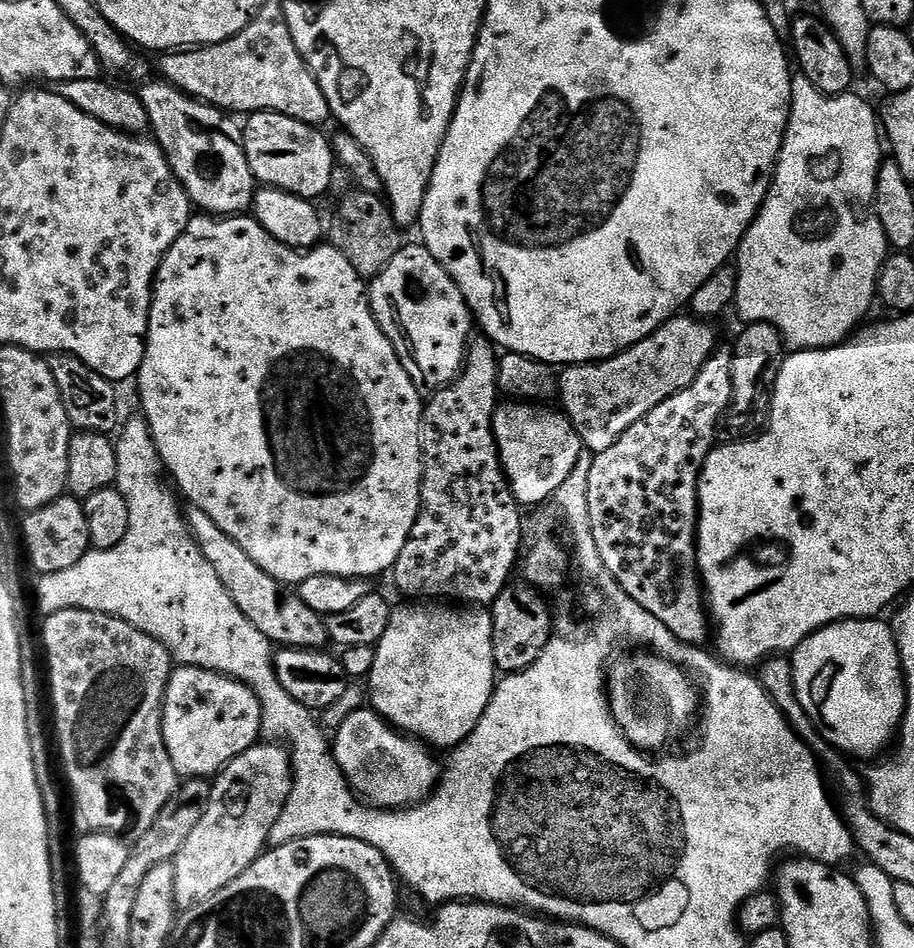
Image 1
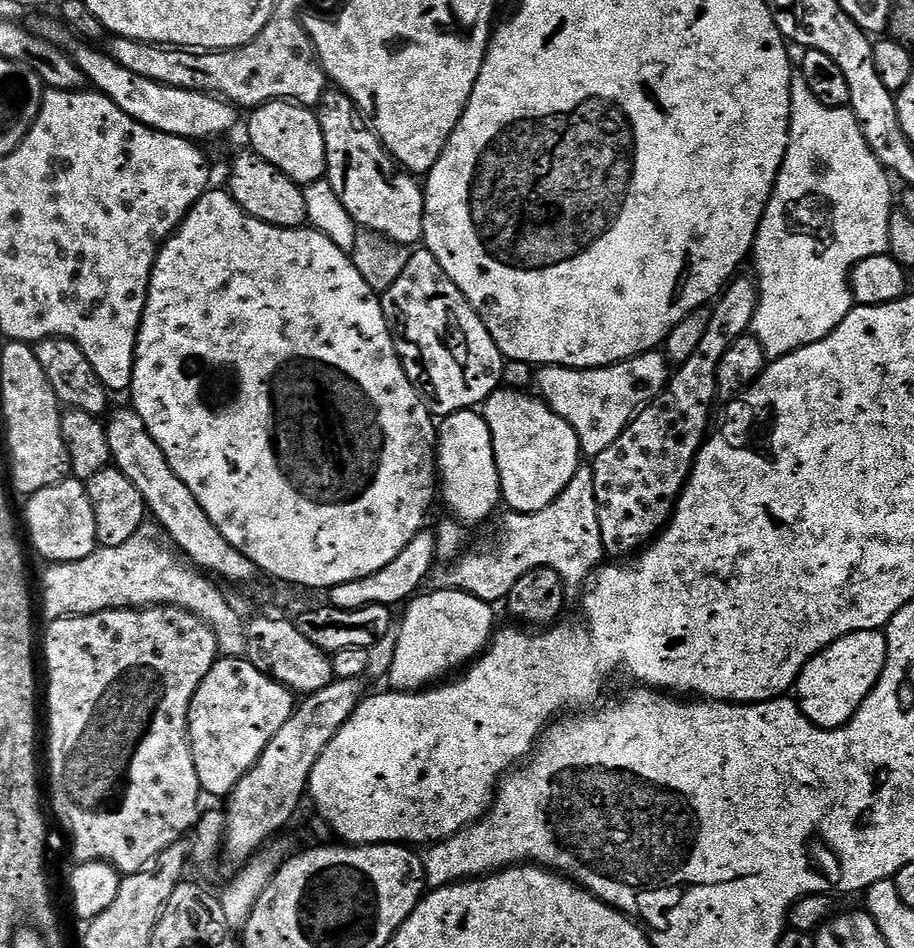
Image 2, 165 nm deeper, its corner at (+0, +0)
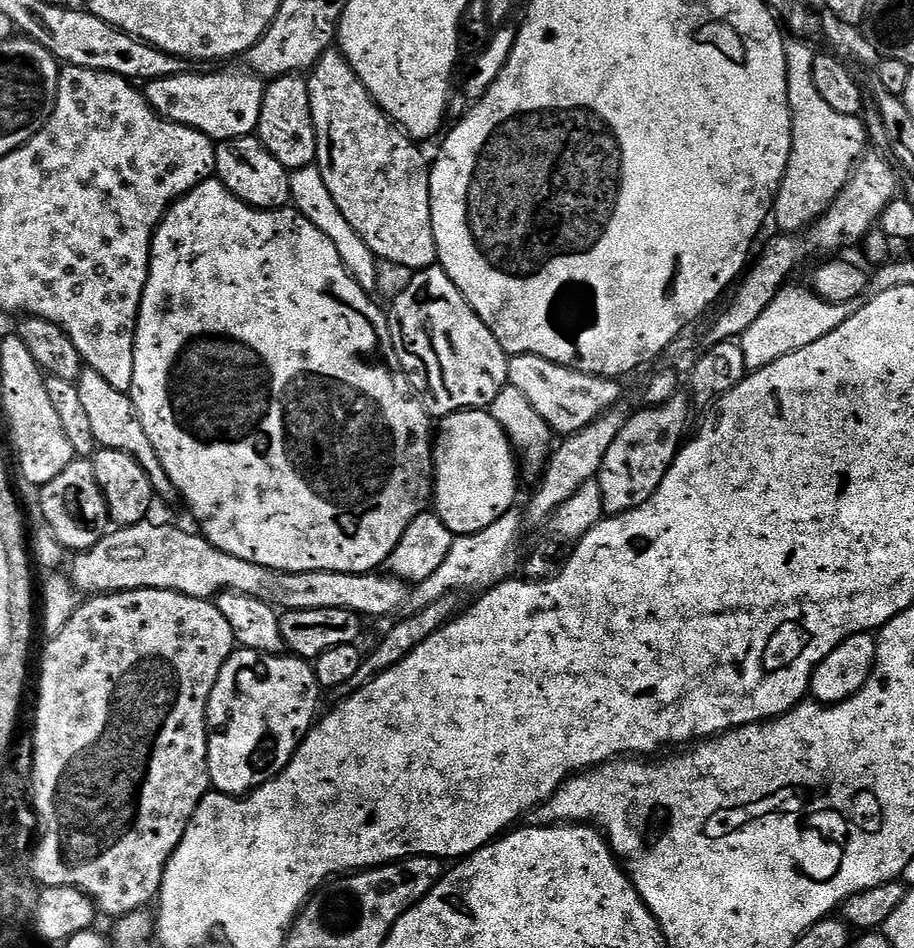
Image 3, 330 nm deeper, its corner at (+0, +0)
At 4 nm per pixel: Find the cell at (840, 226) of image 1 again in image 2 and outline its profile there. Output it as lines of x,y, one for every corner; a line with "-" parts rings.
799,74
793,75
792,130
788,134
786,158
780,167
780,173
776,179
772,197
766,206
762,222
758,226
758,234
752,244
752,251
750,253
750,264
756,267
754,279
757,288
760,290
760,301
754,310
750,332
751,335
758,338
758,342
762,342
762,350
768,357
779,358
781,356
789,356
791,352
797,352
799,348
805,348
816,341
824,340
845,320
846,314
852,312
856,304
852,296
852,268
863,258
882,256
888,252
889,224
894,211
894,192
892,196
892,184
888,179
890,179
888,169
884,168
878,158
871,152
871,148
862,136
862,130
859,129
858,122
855,120
851,109
849,107
831,108
830,106
822,106
822,102
818,98
814,98
814,94
810,94
804,79

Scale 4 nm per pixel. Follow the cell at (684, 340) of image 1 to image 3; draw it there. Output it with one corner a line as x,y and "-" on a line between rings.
514,356
508,361
508,383
518,390
522,390
523,397
534,406
548,423
553,433
561,437
573,436
578,430
590,426
606,410
610,410
615,404
621,403
620,388
615,379
607,376
591,376
585,372
579,372
573,368
567,368
561,364
550,362
541,356

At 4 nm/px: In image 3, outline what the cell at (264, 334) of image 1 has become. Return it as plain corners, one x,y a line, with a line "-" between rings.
203,180
194,190
181,196
164,216
163,222
156,228
156,237
152,240
152,261
148,271
146,290
142,294
140,316
136,319
136,341
134,342
134,382
132,383
131,398
138,410
138,418
142,418
142,426
146,429
146,438
154,445
158,454
158,462
162,462
162,470
176,487
179,499
188,503
192,516
196,519
195,527
202,533
204,539
210,541
218,550
226,554
234,554
234,558
246,558
246,562
254,562
258,566
266,566
279,572
313,572
314,570
334,570
346,574
372,574
379,566
387,565
388,555
398,546
402,534
418,518
421,512
429,507
434,496
434,424
430,419
427,408
418,399
409,376
400,367
396,351
392,345
392,335
388,329
388,317
385,309
380,309
372,301
373,297
346,270
342,258
338,258
338,250
334,250
334,242
314,226
301,212
291,206
283,208
251,208
242,202
229,188
219,180

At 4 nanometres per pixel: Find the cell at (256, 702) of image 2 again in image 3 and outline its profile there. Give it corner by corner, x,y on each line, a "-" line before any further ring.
237,647
232,656
222,666
218,674
218,682
214,682
214,690
210,694
208,703
208,773
212,788
221,792
223,796
247,796
253,788
261,788
267,780
273,780
284,767
290,762
290,758
296,753
296,748
308,735
313,724
317,723
318,711
316,707
320,704
322,689
316,681
315,667
309,661
301,660
300,657
291,654
281,654
279,656
266,656
262,652
255,652
249,648

